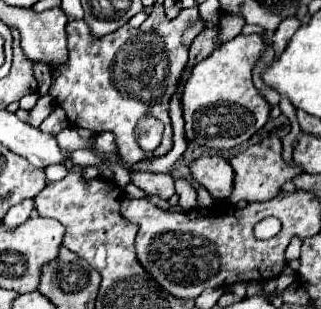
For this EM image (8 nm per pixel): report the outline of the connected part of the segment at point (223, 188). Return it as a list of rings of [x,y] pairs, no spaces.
[[[201,156],[189,164],[191,176],[213,196],[225,200],[233,190],[233,168],[221,156]]]

